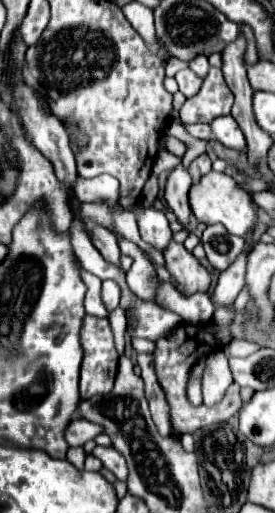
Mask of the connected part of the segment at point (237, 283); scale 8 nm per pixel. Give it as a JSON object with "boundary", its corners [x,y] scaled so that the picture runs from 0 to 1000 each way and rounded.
{"boundary":[[[909,448],[909,456],[895,456],[887,464],[887,491],[880,499],[865,499],[844,519],[829,519],[815,530],[800,530],[800,542],[793,542],[793,554],[778,561],[778,589],[793,596],[822,596],[822,593],[844,593],[865,577],[865,569],[880,565],[887,558],[887,538],[895,538],[895,503],[902,503],[902,491],[916,487],[924,480],[924,452]]]}

